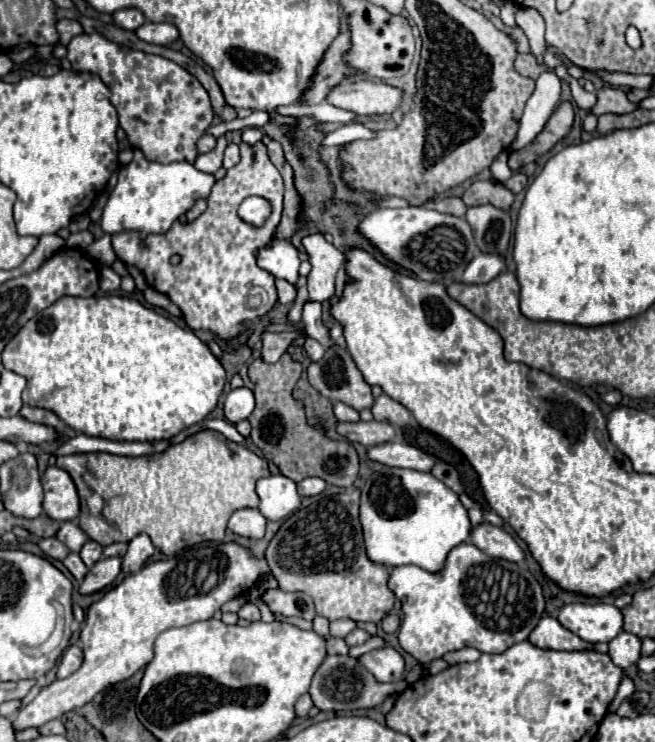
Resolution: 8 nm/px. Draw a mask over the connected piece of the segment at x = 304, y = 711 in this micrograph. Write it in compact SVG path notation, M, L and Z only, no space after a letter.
M302 694L302 696L298 698L298 702L296 702L296 714L298 714L298 718L306 718L312 706L314 706L314 704L312 704L310 694Z

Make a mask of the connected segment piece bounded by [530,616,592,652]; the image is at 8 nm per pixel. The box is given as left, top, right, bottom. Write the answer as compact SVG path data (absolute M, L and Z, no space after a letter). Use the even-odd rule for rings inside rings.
M544 616L540 624L532 630L530 642L542 650L590 650L592 644L584 644L576 634L566 630L556 618Z

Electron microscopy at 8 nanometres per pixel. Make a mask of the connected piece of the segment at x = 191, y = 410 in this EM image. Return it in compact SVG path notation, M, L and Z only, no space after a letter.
M64 296L64 298L60 298L54 306L36 314L32 320L28 320L20 328L20 332L2 350L2 364L8 370L12 370L12 372L16 372L16 374L20 374L28 380L28 384L24 388L24 394L22 394L24 404L52 410L72 430L78 430L78 432L82 432L86 436L94 436L94 438L106 438L106 440L138 440L138 442L168 440L168 438L176 436L180 430L204 420L214 410L214 406L218 404L218 398L220 398L220 394L224 390L224 384L226 384L226 372L224 372L220 360L214 358L210 348L192 330L184 330L178 324L174 324L170 318L164 318L164 316L156 314L154 310L142 306L140 302L130 300L130 298L120 298L120 296L102 296L102 298Z

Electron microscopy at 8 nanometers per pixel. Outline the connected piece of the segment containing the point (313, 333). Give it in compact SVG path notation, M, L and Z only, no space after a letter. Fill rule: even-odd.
M306 302L304 312L302 312L302 322L304 322L304 330L310 338L314 338L325 347L331 347L335 344L329 335L328 328L320 320L320 304Z

